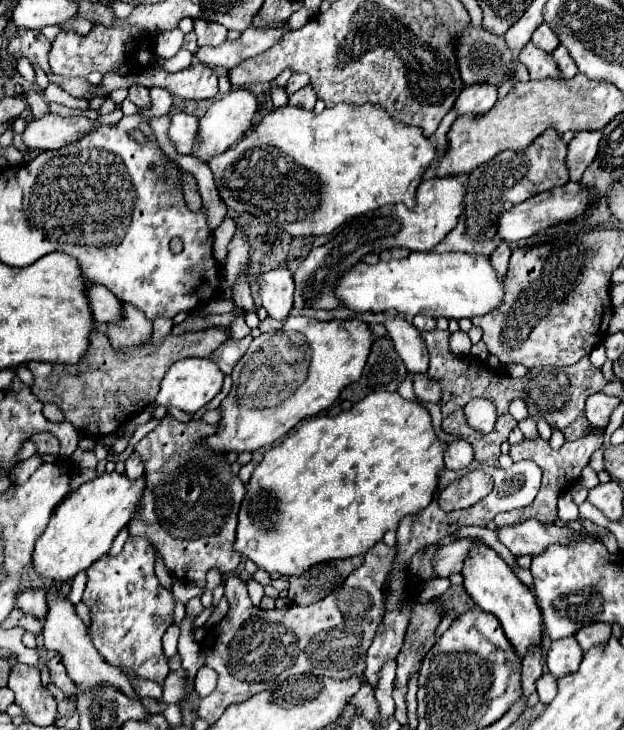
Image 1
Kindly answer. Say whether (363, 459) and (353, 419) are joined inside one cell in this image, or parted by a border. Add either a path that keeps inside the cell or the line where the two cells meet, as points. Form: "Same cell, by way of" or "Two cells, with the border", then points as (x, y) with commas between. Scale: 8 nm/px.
Same cell, by way of (360, 457)

